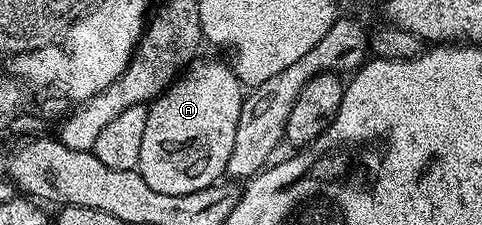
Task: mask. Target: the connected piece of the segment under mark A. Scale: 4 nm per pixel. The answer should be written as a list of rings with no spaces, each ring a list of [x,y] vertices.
[[[193,61],[148,108],[136,170],[160,194],[190,194],[209,188],[227,171],[244,90],[227,63]]]

